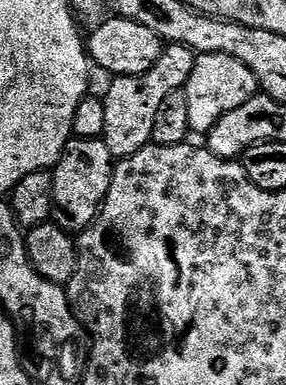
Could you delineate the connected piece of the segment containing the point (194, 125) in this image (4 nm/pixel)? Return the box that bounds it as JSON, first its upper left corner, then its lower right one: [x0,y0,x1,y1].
[184,54,259,135]

